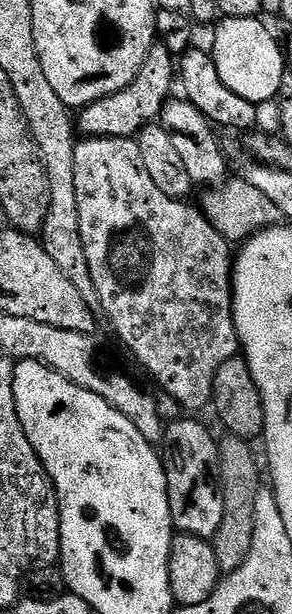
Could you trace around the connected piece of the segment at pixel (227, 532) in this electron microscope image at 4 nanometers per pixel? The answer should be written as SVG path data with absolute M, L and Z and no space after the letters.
M228 432L222 435L217 451L221 469L219 477L223 496L223 520L219 524L219 532L215 532L211 541L222 575L227 575L234 574L251 552L251 540L255 536L255 496L259 496L263 485L263 470L262 467L261 470L257 467L257 458L249 447L252 445L246 439Z

